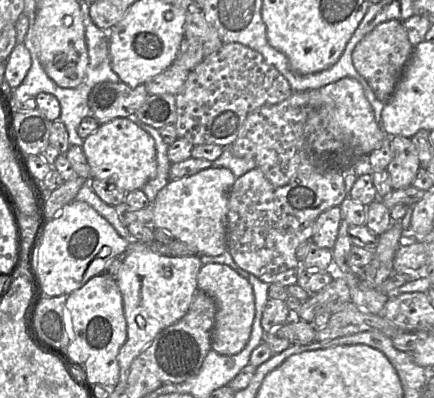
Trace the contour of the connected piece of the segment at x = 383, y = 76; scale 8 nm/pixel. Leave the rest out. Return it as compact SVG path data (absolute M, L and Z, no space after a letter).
M389 20L375 27L355 47L352 53L354 67L368 82L379 100L387 102L395 91L413 53L414 46L409 41L403 21Z

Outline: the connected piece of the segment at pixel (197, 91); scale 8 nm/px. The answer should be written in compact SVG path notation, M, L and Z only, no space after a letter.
M227 43L212 55L204 58L193 70L176 94L177 119L175 127L178 138L185 138L194 146L218 144L231 146L238 137L247 116L263 105L273 105L289 98L294 93L287 79L257 51L240 43Z

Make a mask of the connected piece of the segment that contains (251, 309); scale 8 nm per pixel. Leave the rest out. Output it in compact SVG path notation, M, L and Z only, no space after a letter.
M205 264L197 277L198 289L211 296L217 305L211 336L211 349L222 355L240 353L247 345L255 318L255 298L250 282L225 264Z

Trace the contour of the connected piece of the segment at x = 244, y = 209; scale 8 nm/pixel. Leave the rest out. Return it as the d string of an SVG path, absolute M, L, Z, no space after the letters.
M258 167L238 177L228 195L227 251L235 263L267 284L289 286L297 284L303 269L296 257L296 250L303 242L311 240L318 216L334 206L340 206L347 194L345 172L338 170L316 170L300 175L285 186L277 186Z

